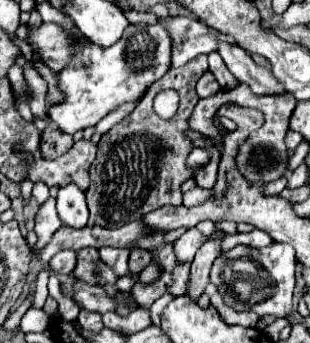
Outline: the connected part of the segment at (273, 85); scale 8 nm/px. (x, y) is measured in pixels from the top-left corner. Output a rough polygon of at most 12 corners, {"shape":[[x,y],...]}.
{"shape":[[220,45],[230,73],[256,95],[284,95],[268,67],[242,47]]}

